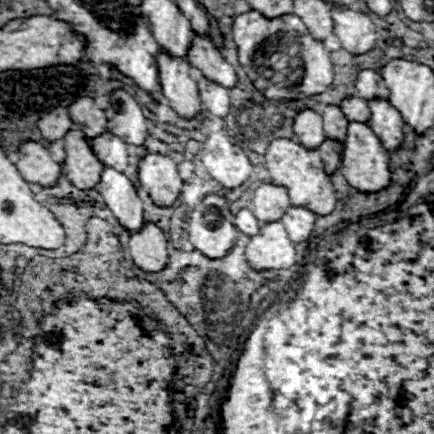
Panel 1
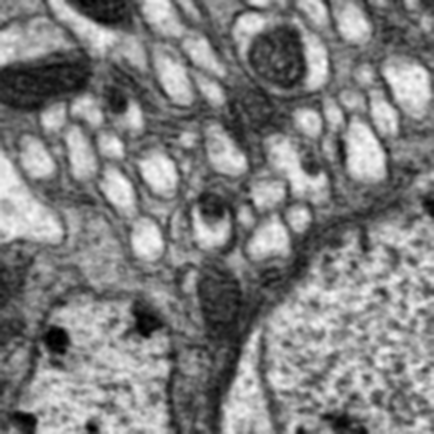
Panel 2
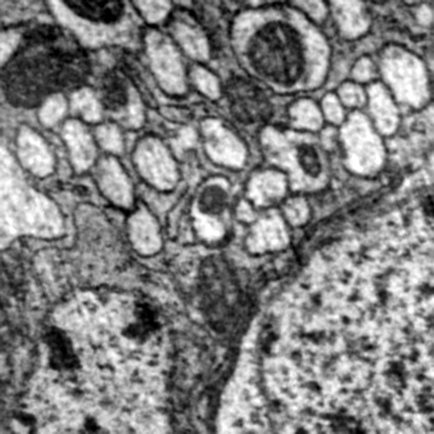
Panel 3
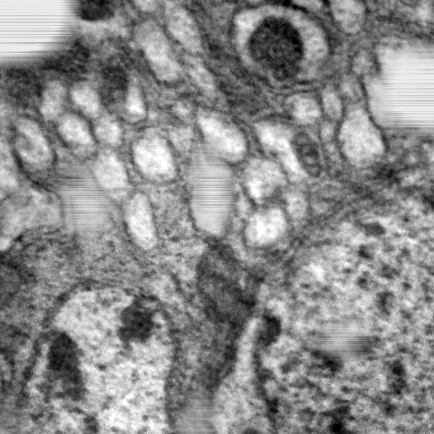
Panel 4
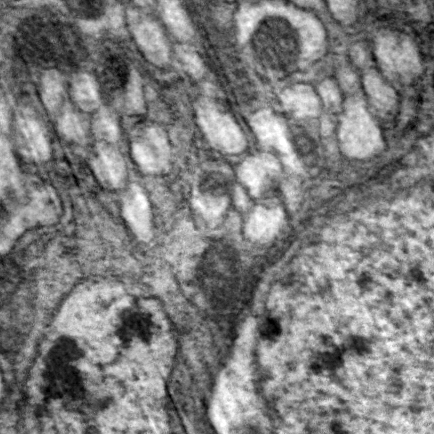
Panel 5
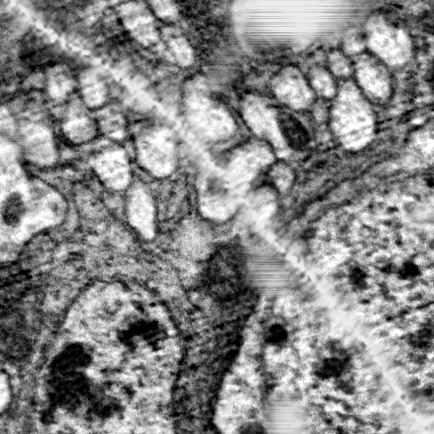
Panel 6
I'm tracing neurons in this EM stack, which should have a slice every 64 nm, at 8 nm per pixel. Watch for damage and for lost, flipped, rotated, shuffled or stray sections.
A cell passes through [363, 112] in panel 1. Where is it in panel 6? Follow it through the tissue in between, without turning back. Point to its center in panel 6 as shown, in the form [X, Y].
[338, 63]

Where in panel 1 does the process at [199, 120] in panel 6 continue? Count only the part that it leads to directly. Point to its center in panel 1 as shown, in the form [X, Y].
[229, 164]

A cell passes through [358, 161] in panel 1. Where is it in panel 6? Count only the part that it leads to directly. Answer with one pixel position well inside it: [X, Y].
[352, 117]

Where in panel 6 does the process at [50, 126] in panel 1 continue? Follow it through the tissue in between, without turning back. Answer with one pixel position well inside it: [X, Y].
[60, 83]

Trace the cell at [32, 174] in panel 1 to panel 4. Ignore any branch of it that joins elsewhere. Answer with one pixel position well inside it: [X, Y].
[33, 146]

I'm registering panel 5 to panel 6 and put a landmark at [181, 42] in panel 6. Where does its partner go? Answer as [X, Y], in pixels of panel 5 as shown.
[187, 48]

